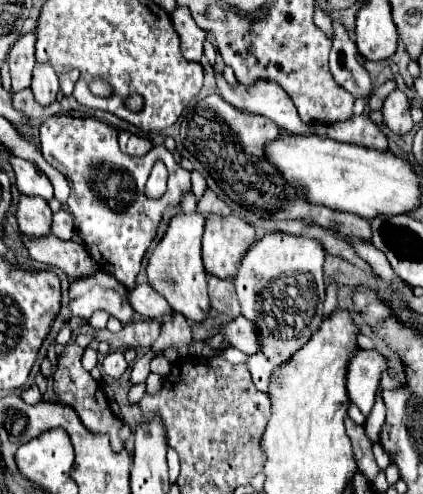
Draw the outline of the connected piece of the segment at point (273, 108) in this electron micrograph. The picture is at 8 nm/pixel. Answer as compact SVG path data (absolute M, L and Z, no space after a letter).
M214 68L215 78L217 78L217 94L221 98L225 98L225 102L229 102L231 106L235 106L237 110L241 112L249 112L249 114L261 114L265 118L271 118L273 122L277 122L287 134L301 134L301 136L311 136L315 134L315 130L309 126L309 124L303 124L291 98L285 94L285 90L281 90L281 86L277 86L277 82L273 80L257 80L255 84L251 86L245 86L245 84L237 84L237 86L231 86L223 74L219 74L219 70Z

